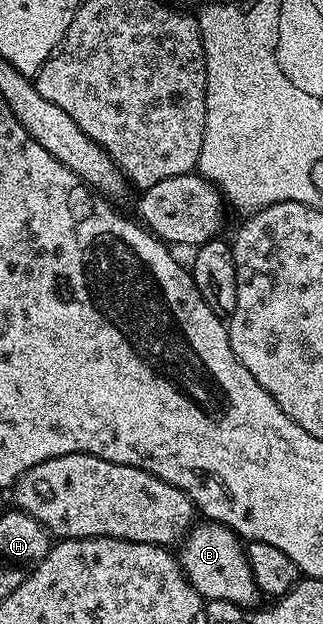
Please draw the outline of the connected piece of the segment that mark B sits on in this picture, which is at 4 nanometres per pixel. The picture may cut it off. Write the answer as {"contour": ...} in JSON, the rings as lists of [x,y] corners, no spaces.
{"contour":[[[198,521],[180,543],[179,561],[185,572],[185,579],[201,593],[202,599],[231,600],[236,606],[249,608],[259,598],[249,567],[249,555],[242,539],[237,537],[234,530],[220,522]]]}

